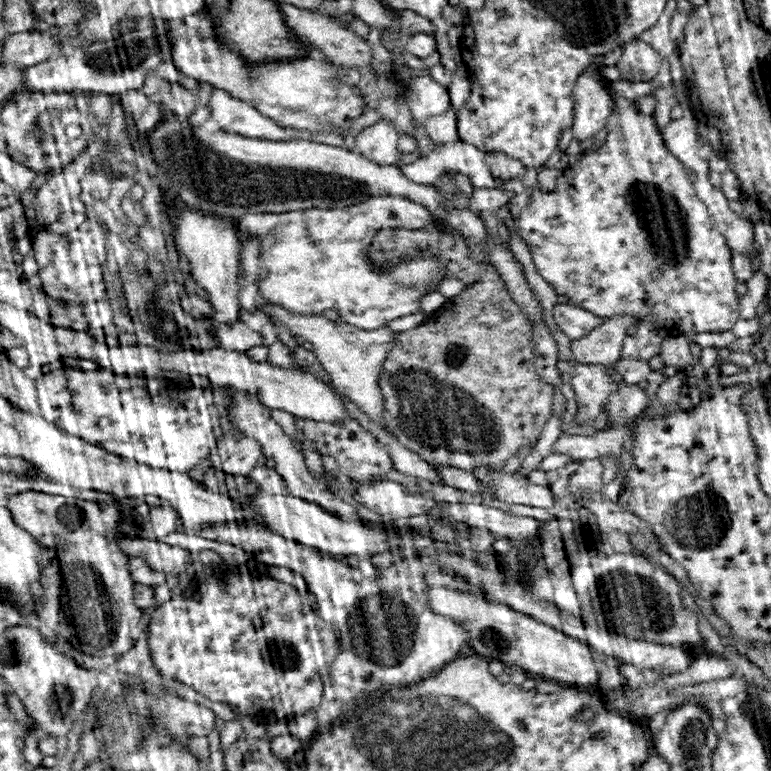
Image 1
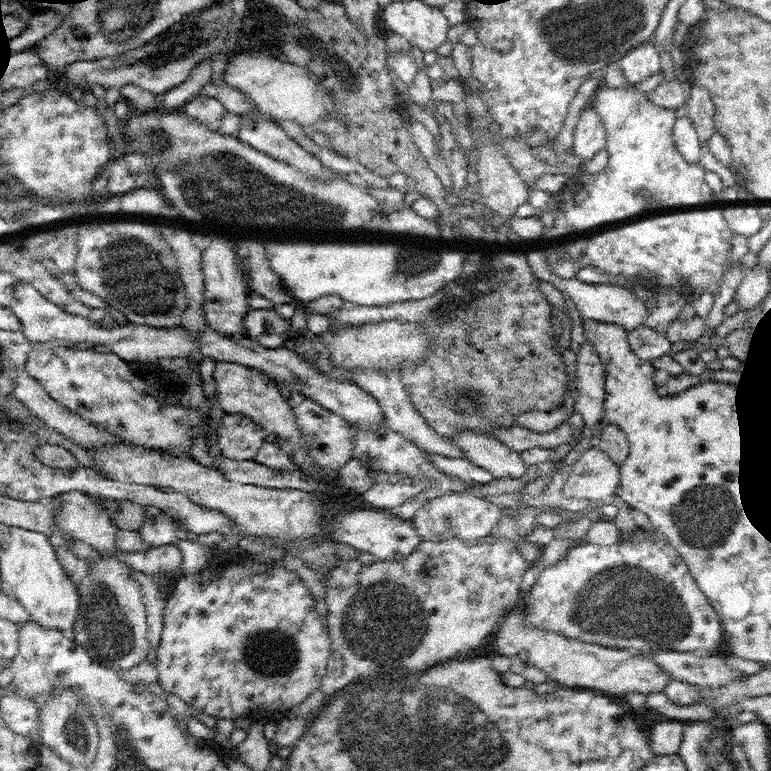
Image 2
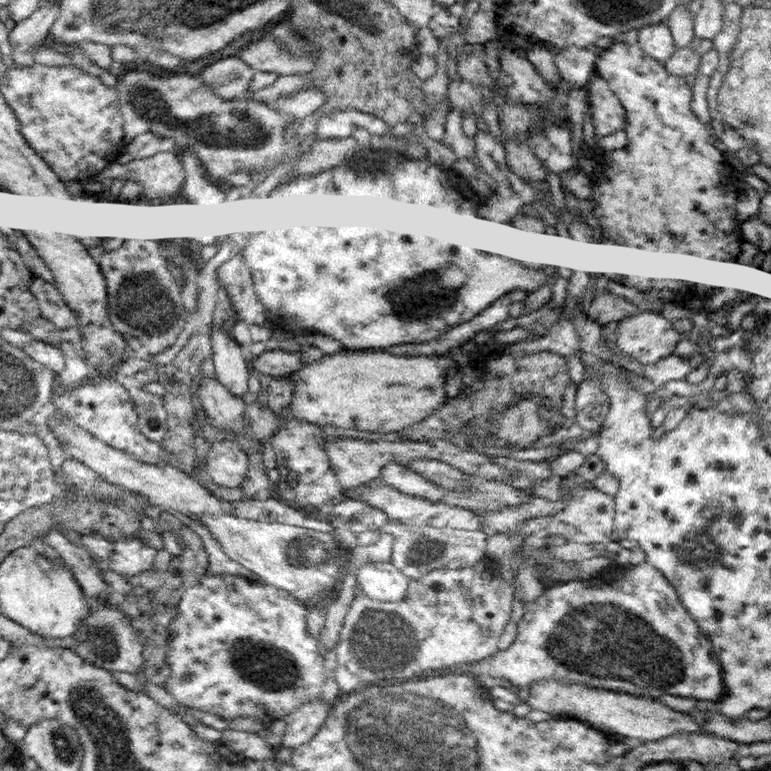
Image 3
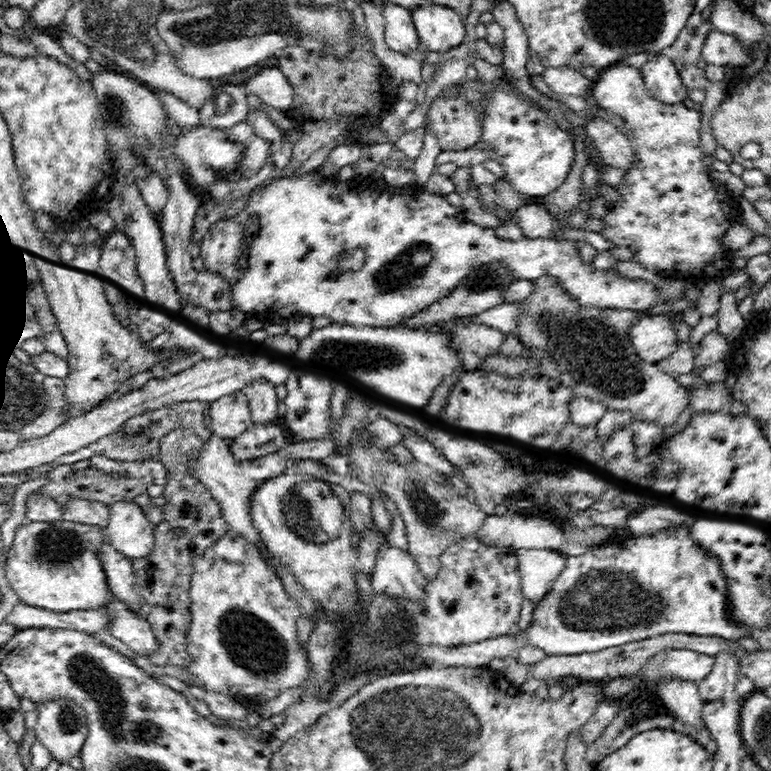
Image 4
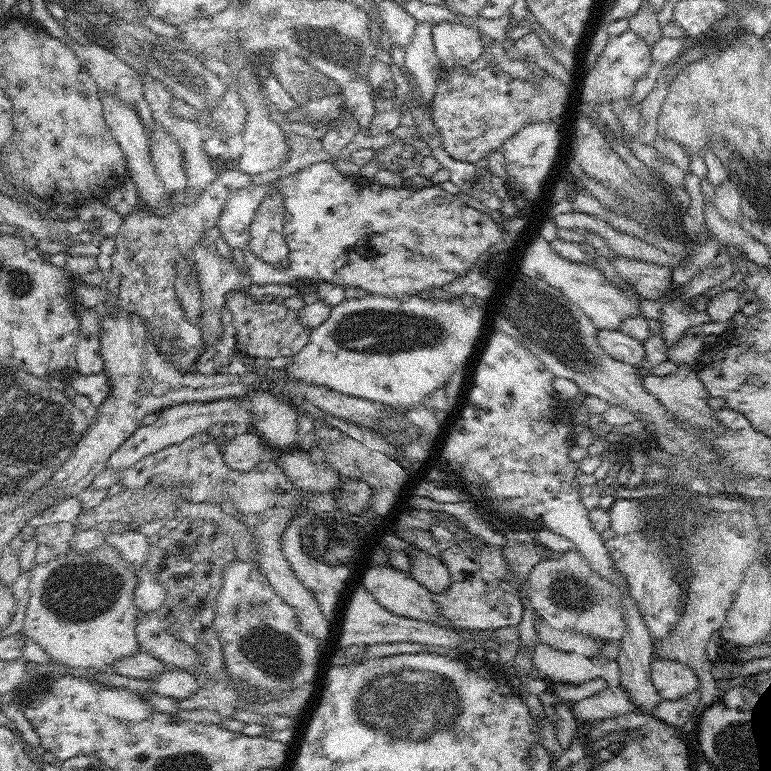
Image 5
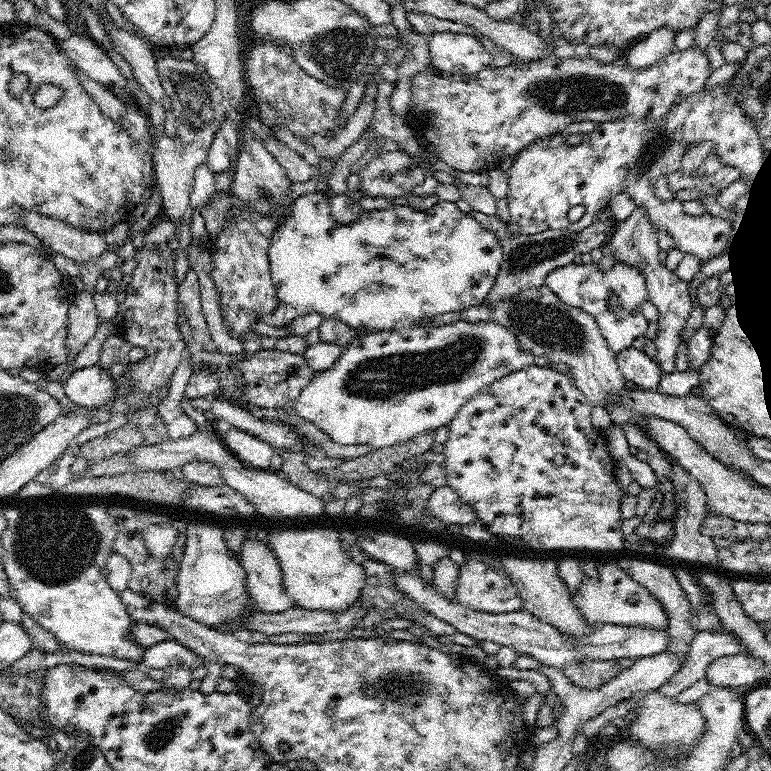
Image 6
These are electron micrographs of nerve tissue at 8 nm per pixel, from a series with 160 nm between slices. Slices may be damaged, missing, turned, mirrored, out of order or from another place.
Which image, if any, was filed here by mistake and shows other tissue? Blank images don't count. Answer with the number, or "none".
none

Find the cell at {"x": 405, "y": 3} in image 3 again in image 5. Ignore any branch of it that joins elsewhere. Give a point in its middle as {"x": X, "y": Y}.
{"x": 399, "y": 21}

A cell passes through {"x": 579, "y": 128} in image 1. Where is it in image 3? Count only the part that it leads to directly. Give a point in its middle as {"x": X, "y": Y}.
{"x": 609, "y": 115}

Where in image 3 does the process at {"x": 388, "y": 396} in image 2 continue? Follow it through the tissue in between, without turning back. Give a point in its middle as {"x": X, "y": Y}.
{"x": 407, "y": 482}

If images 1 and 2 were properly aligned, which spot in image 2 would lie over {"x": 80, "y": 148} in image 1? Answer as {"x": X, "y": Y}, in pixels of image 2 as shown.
{"x": 82, "y": 158}

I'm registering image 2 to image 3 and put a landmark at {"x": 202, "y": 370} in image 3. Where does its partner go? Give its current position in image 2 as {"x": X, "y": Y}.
{"x": 206, "y": 339}

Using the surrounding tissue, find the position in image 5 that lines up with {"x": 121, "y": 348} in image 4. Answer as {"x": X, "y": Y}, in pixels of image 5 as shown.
{"x": 151, "y": 369}

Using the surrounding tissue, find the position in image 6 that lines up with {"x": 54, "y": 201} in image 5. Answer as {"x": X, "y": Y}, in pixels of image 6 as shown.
{"x": 74, "y": 220}

